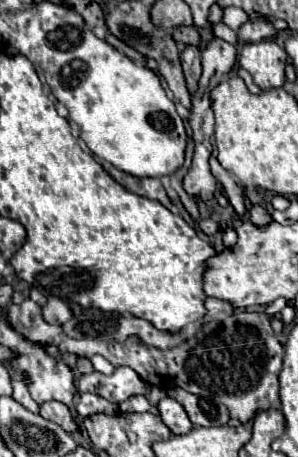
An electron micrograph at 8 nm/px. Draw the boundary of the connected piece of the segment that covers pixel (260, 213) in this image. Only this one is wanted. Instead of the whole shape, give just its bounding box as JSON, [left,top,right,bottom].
[249,207,273,227]

